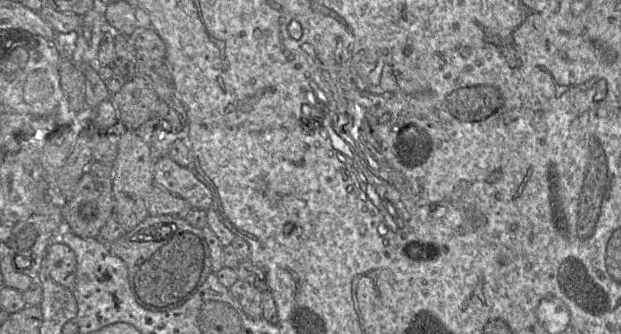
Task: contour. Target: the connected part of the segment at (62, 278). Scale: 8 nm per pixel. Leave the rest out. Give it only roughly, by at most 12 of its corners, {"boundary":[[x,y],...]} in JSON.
{"boundary":[[54,239],[45,252],[44,270],[73,290],[75,253]]}

